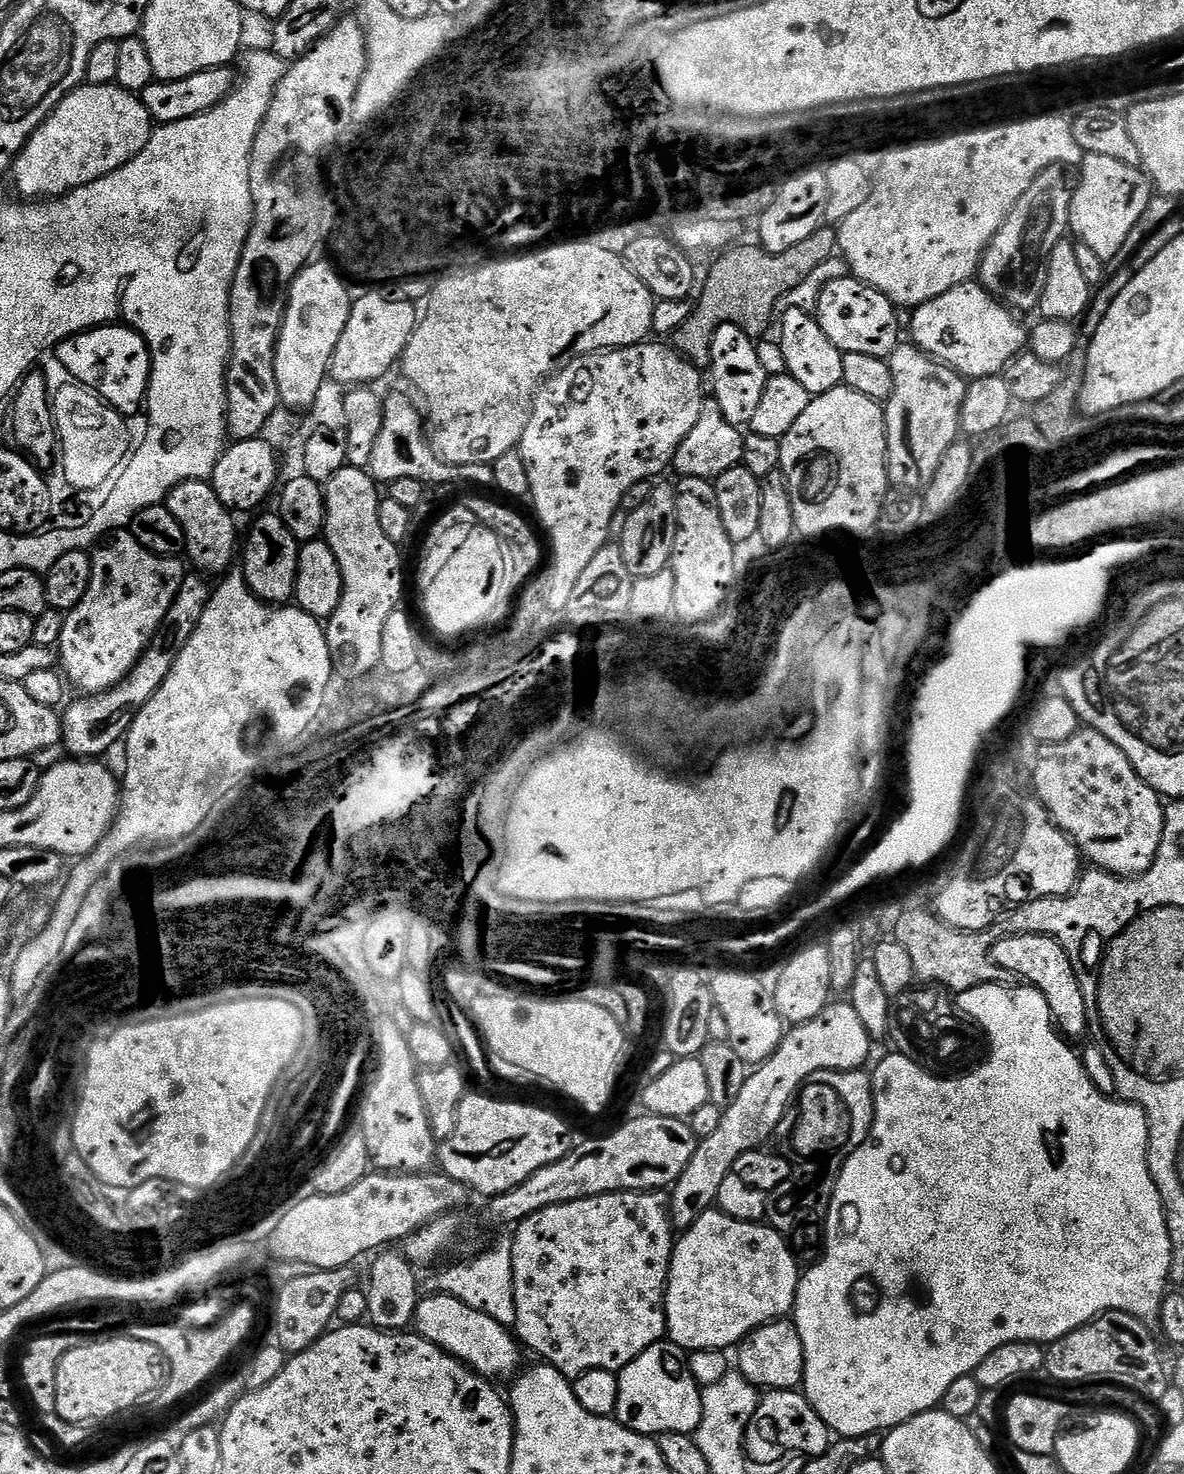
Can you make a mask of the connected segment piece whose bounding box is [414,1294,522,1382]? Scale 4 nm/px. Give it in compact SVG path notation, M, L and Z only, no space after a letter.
M428 1294L421 1298L416 1304L414 1328L434 1346L450 1353L487 1380L507 1381L515 1377L521 1367L522 1348L517 1337L505 1325L494 1322L490 1314L478 1314L478 1310L470 1310L466 1302L458 1302L458 1298L453 1296Z

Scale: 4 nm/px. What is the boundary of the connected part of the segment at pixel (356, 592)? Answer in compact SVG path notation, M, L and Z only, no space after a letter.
M346 466L323 485L323 490L326 518L322 536L330 550L334 550L334 558L338 558L342 570L342 598L338 610L326 621L326 642L330 646L333 673L345 681L356 680L380 668L386 618L401 607L404 564L400 561L401 549L386 538L378 523L382 492L365 469Z

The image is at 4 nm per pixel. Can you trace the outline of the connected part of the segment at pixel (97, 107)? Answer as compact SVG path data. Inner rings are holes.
M83 83L34 130L16 156L10 180L16 183L23 199L36 202L41 198L59 198L78 190L138 155L150 142L154 121L135 92L111 84Z

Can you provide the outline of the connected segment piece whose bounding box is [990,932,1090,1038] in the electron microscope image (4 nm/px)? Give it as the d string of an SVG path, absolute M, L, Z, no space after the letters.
M1014 932L1004 934L992 945L990 953L993 965L1004 972L1021 972L1031 987L1038 989L1046 999L1052 1011L1052 1019L1065 1037L1080 1036L1088 1028L1090 1017L1086 998L1082 994L1082 986L1076 977L1072 959L1066 954L1053 936L1041 932Z

